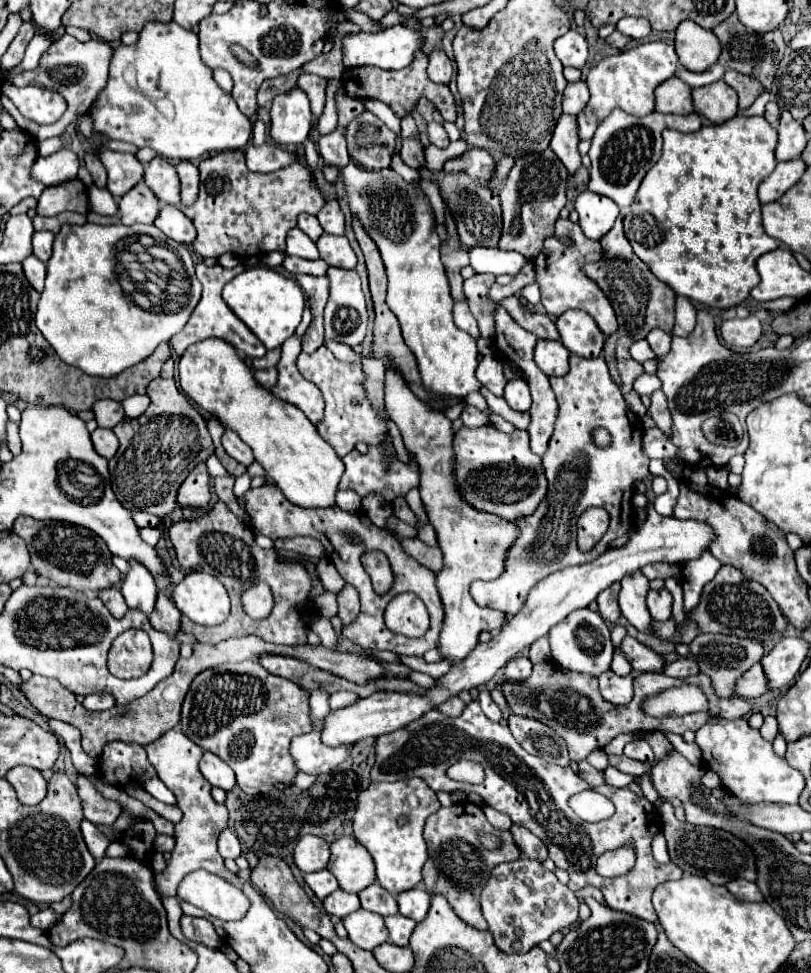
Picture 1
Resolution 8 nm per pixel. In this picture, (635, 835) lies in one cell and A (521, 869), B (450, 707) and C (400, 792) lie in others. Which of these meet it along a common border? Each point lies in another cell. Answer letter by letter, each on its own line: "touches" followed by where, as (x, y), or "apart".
A: touches (571, 889)
B: touches (449, 715)
C: touches (408, 777)

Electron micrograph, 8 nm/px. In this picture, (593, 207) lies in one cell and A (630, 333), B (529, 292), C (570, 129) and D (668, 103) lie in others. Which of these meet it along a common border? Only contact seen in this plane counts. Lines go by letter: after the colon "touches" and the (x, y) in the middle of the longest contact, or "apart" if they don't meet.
A: touches (610, 228)
B: apart
C: apart
D: apart

